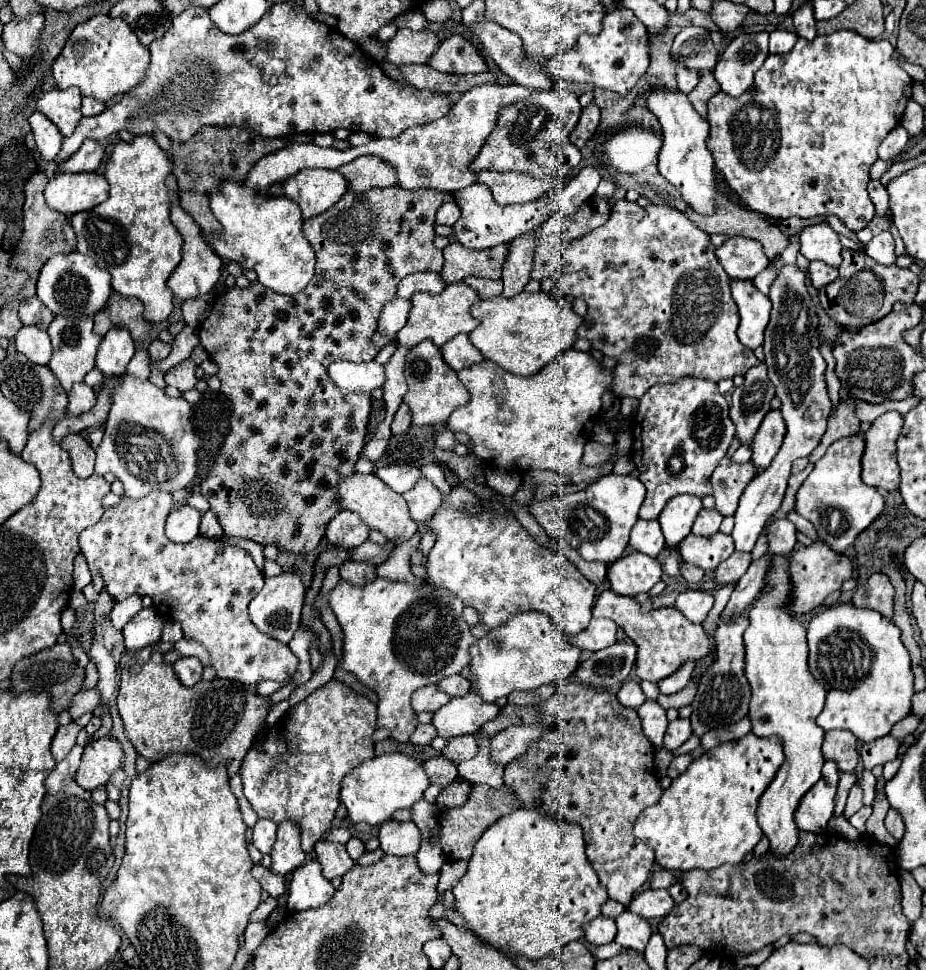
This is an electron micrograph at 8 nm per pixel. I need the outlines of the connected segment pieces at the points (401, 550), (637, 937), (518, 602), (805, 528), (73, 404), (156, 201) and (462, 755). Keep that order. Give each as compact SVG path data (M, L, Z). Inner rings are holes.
M417 532L411 540L395 547L388 560L376 567L377 576L412 584L427 584L427 580L421 580L414 576L410 567L411 554L419 547L420 541L421 532Z
M627 910L615 922L617 922L615 942L621 944L623 948L631 948L631 950L637 950L639 954L643 954L645 946L649 942L649 936L651 936L649 922L645 918L629 914Z
M438 463L427 464L421 467L422 475L437 487L442 496L442 506L435 518L427 524L427 528L435 534L435 546L427 556L427 580L435 586L443 586L451 590L457 598L465 602L465 606L475 608L481 614L481 622L487 628L501 626L511 614L517 612L543 612L551 620L551 624L565 634L565 638L579 634L591 622L591 608L595 600L595 584L581 576L573 564L563 558L559 552L539 546L529 532L517 520L513 512L497 514L497 512L481 512L481 514L465 514L463 510L455 510L447 506L447 497L451 486L445 478L442 467Z
M789 510L789 512L787 512L787 518L795 524L795 528L797 528L799 532L803 532L805 536L809 536L809 538L813 538L813 540L819 540L819 536L817 536L813 524L811 524L809 520L805 520L803 516L799 516L795 510Z
M77 384L69 390L69 406L67 406L67 412L73 414L73 416L79 416L83 412L89 412L95 402L97 402L97 396L93 392L93 388L89 388L87 384Z
M135 136L131 144L119 142L115 144L113 154L107 162L107 170L105 170L105 178L111 186L109 198L93 210L71 216L71 224L77 234L77 252L91 256L101 268L105 268L111 274L111 286L115 292L119 292L121 296L139 298L145 306L143 318L151 324L165 322L169 314L173 312L173 294L167 290L165 282L171 276L171 272L177 268L177 264L181 262L181 246L183 246L181 234L169 220L171 196L165 188L165 178L169 174L171 174L171 162L167 154L153 142L151 136ZM117 248L125 250L125 260L121 262L115 260L113 256Z
M457 736L451 738L443 750L443 756L447 760L451 760L453 764L461 764L465 760L471 760L477 754L477 744L475 744L475 736Z

